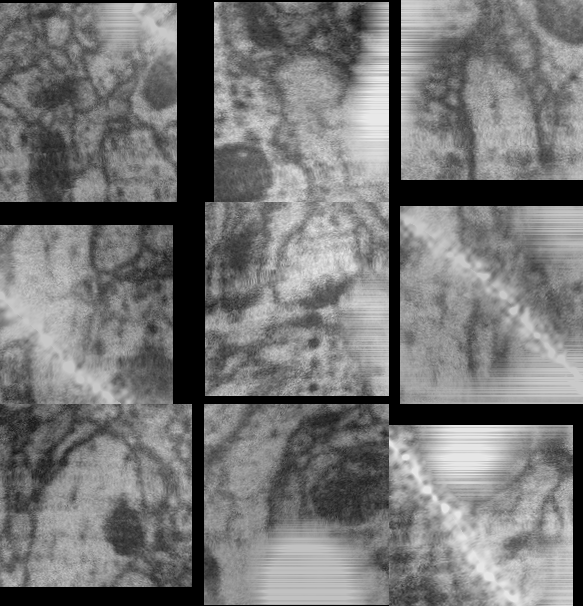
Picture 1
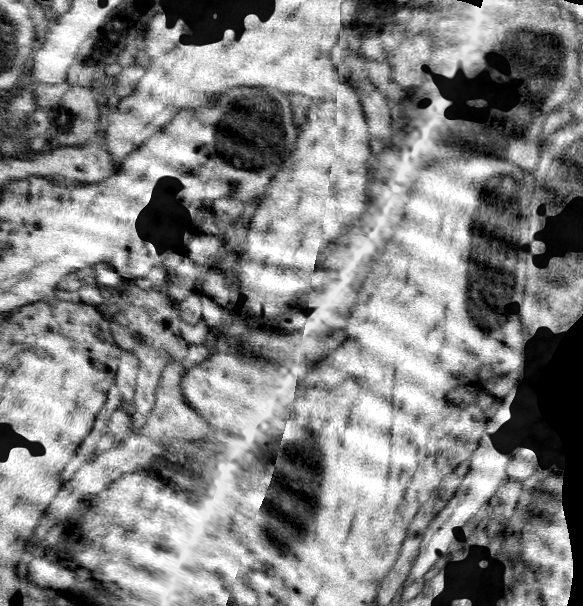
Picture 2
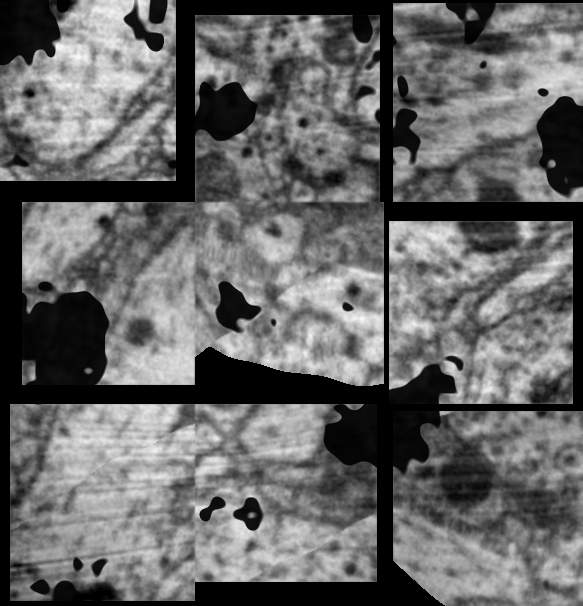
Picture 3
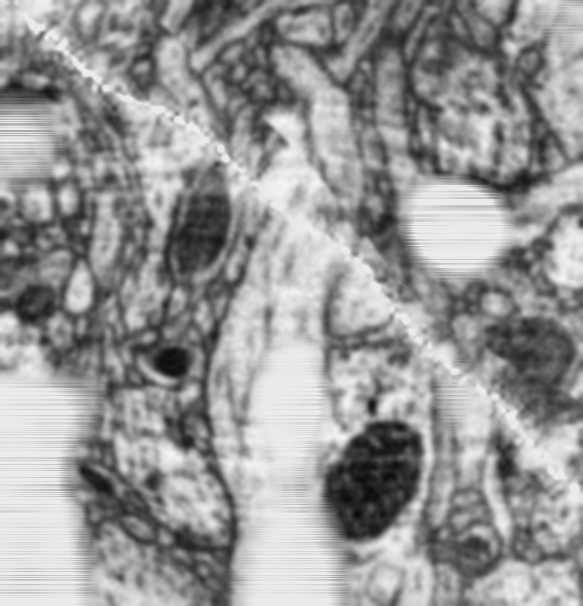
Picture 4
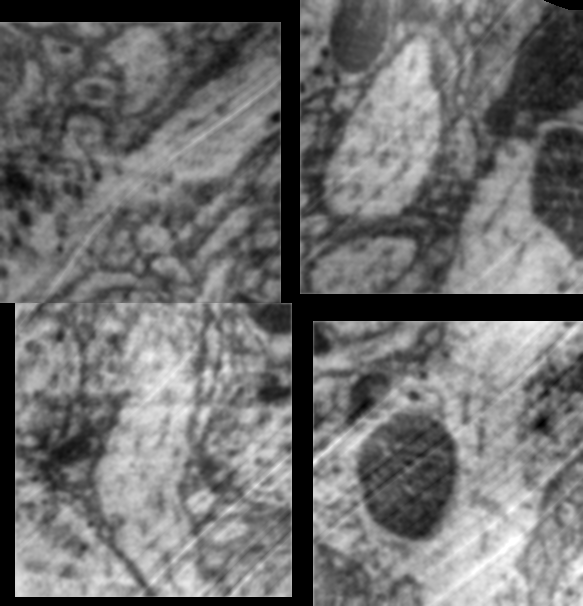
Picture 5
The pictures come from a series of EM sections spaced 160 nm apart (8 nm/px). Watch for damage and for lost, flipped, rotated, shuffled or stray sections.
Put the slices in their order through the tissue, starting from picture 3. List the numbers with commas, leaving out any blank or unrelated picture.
3, 2, 5, 1, 4

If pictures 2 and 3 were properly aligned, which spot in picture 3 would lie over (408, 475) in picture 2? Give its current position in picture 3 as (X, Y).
(134, 563)

